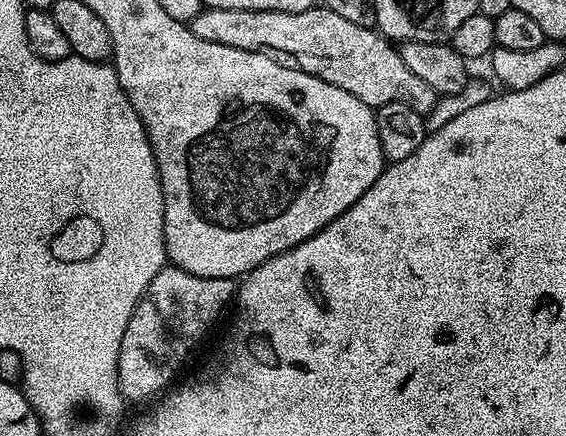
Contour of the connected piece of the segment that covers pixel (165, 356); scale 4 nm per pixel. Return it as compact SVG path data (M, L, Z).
M170 263L164 265L161 271L157 271L157 275L153 275L153 283L145 287L145 295L141 295L133 311L133 319L129 319L129 327L125 327L125 335L121 335L117 375L119 376L119 392L124 398L128 402L143 401L146 397L153 399L162 394L176 380L174 377L182 371L183 364L191 357L191 352L210 335L211 328L222 319L227 304L230 301L232 304L236 297L237 285L230 277L193 275Z

